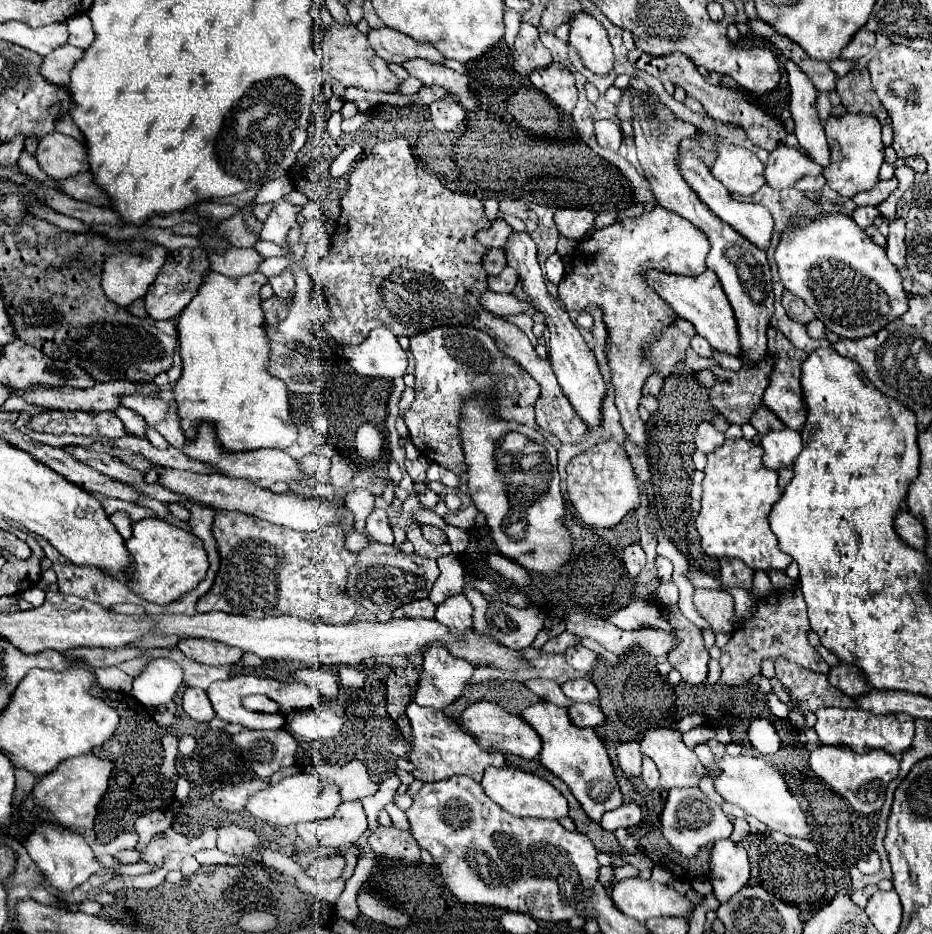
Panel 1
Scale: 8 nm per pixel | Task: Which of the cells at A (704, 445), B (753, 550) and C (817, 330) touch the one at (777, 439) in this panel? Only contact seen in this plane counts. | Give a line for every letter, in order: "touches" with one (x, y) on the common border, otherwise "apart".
A: apart
B: touches (762, 456)
C: apart

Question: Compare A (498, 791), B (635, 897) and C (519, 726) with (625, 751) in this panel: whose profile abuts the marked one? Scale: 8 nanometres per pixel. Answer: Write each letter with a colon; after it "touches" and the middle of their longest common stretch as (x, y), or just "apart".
A: apart
B: apart
C: apart

